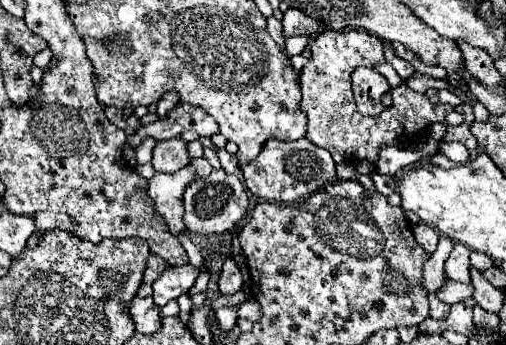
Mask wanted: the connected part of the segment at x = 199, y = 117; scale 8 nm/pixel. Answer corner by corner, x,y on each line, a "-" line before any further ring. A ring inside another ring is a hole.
180,103
170,111
170,115
166,119
154,121
150,125
144,125
138,131
134,131
134,135
128,135
126,143
122,145
122,153
126,149
140,147
140,143
146,137
152,137
156,141
166,141
166,139
178,137
186,129
196,131
200,137
210,137
210,135
218,133
218,123
203,109

